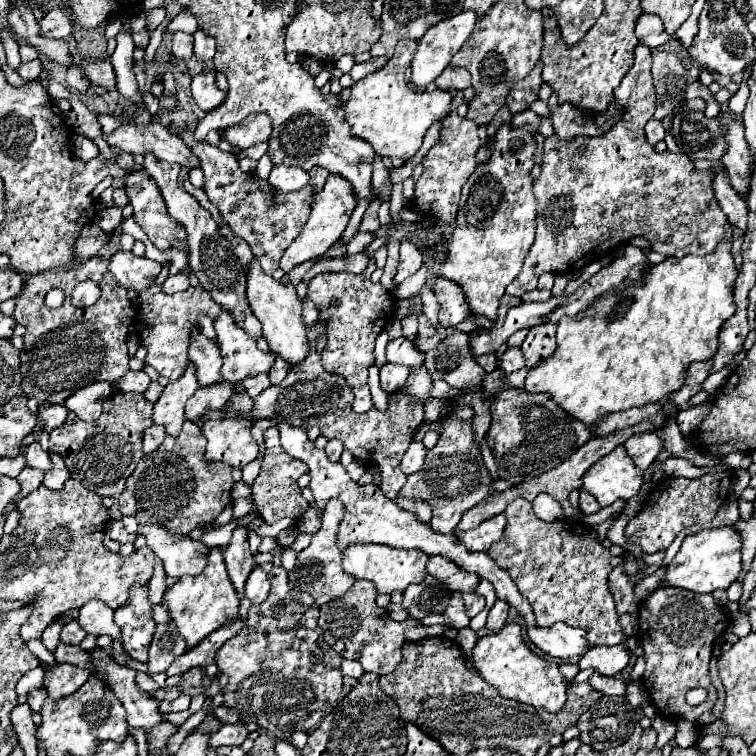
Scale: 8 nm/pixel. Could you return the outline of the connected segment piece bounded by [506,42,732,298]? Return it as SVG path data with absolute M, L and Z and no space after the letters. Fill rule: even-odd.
M640 42L634 48L634 64L614 92L614 102L610 104L610 110L594 114L598 126L602 126L606 120L616 118L612 128L600 136L574 136L572 140L560 144L558 136L544 140L542 174L534 182L534 194L538 198L536 240L524 258L520 274L506 288L506 294L520 298L524 292L534 290L538 276L544 272L582 272L584 266L612 254L620 244L628 242L634 236L648 240L654 252L674 258L682 258L686 254L704 256L710 254L720 240L732 240L728 218L724 216L712 192L712 172L696 172L690 158L668 150L658 153L646 142L644 124L652 118L654 110L656 92L650 76L650 48Z

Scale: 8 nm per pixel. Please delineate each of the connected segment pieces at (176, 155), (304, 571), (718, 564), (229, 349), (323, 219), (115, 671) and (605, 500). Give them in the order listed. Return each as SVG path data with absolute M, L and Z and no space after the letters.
M122 124L106 138L106 142L128 154L154 154L164 162L190 164L190 168L198 166L198 160L190 148L162 124Z
M330 500L322 512L322 528L314 534L312 544L298 554L294 570L288 572L290 586L294 590L308 592L316 604L326 604L326 602L342 596L354 584L354 576L348 576L342 570L342 550L336 544L336 534L338 534L340 522L342 522L342 502Z
M716 528L716 530L702 530L694 536L688 536L674 560L668 564L666 580L662 586L676 586L686 588L692 592L714 592L718 588L726 590L742 572L742 536L736 528Z
M224 310L218 320L214 320L218 348L222 354L222 378L236 384L244 376L268 372L274 364L274 352L262 352L256 348L256 342L244 334L232 316Z
M330 174L326 180L326 186L314 196L314 206L312 206L312 214L306 222L306 226L302 228L302 232L298 234L298 238L294 240L294 244L290 244L290 248L284 252L282 260L280 260L280 268L284 272L288 272L290 268L306 262L306 260L314 260L318 256L322 256L332 244L336 244L356 208L356 192L352 188L352 184L348 180L342 180L342 176L334 176Z
M104 648L90 650L90 656L94 656L94 674L104 680L104 684L126 708L128 726L140 728L148 736L152 728L164 720L164 714L158 712L158 700L136 686L136 670L116 664Z
M618 446L588 468L580 488L590 492L600 506L610 506L618 498L628 500L636 496L640 486L642 470L636 468L624 446Z

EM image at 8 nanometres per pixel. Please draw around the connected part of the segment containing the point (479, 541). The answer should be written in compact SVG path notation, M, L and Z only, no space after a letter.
M504 514L494 516L494 520L486 520L486 524L480 524L470 532L462 532L458 538L470 552L488 552L492 542L502 536L504 526L506 526L506 516Z

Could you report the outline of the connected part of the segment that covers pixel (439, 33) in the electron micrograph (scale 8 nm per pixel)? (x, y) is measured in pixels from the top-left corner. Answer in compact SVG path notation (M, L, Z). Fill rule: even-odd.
M464 10L438 22L418 40L418 52L412 60L412 82L416 86L428 86L440 76L450 58L472 34L476 20L476 12Z

